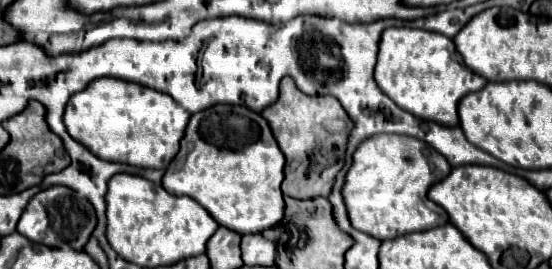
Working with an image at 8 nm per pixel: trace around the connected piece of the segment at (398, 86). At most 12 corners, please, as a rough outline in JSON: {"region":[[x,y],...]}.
{"region":[[387,28],[375,82],[399,108],[459,126],[487,84],[453,40]]}

